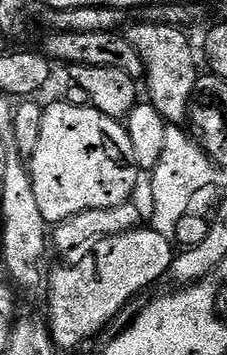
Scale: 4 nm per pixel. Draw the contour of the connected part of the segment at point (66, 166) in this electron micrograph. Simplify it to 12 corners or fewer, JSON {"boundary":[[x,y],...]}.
{"boundary":[[46,104],[31,153],[53,227],[138,192],[122,122]]}

